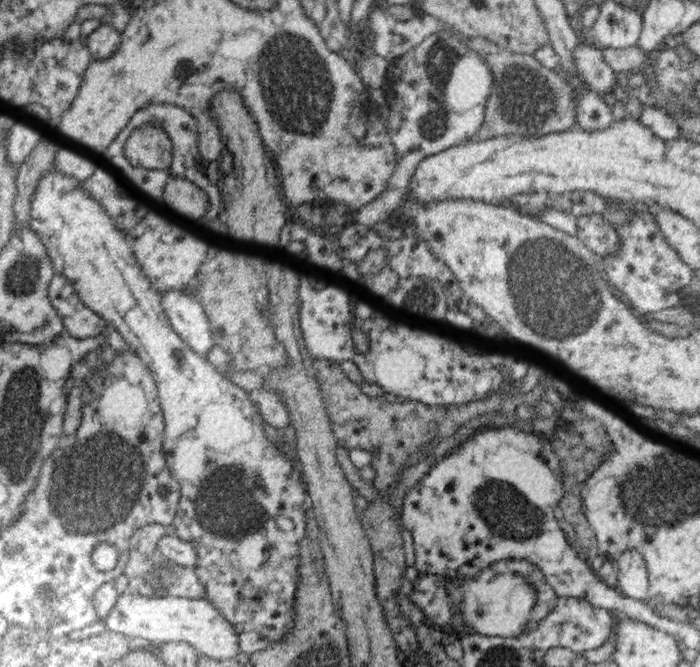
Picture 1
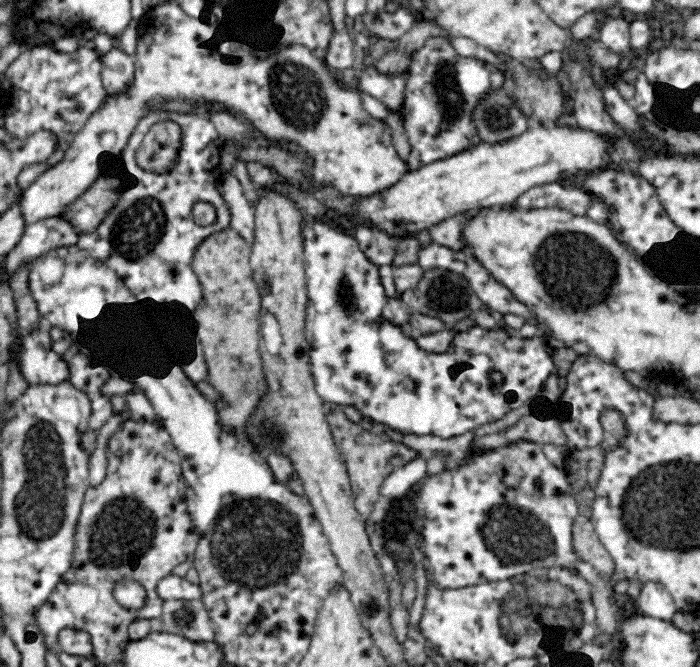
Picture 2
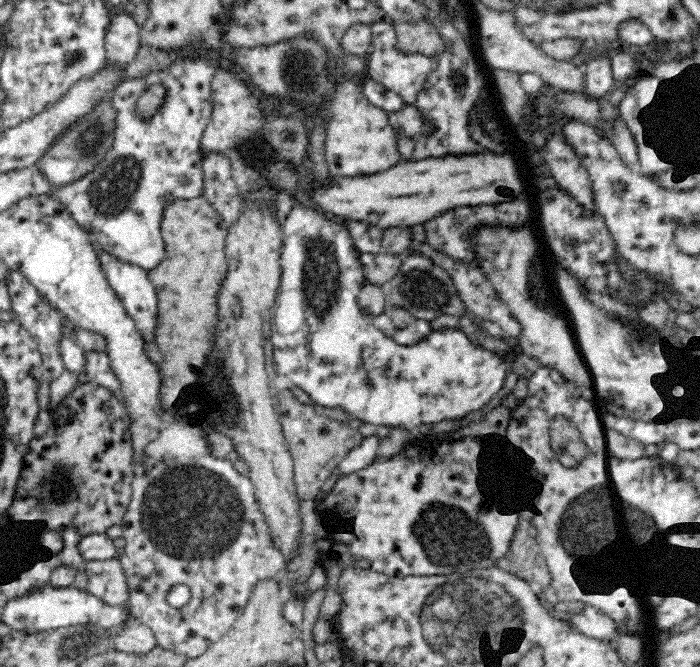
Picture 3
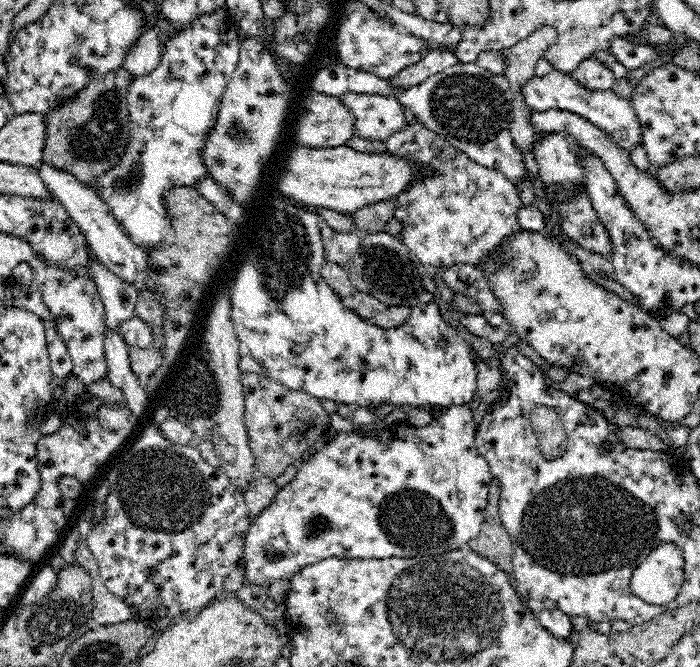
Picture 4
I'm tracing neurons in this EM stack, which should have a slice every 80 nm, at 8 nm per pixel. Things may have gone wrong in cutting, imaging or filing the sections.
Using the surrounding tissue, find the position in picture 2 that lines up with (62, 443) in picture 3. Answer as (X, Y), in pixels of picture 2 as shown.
(122, 490)

